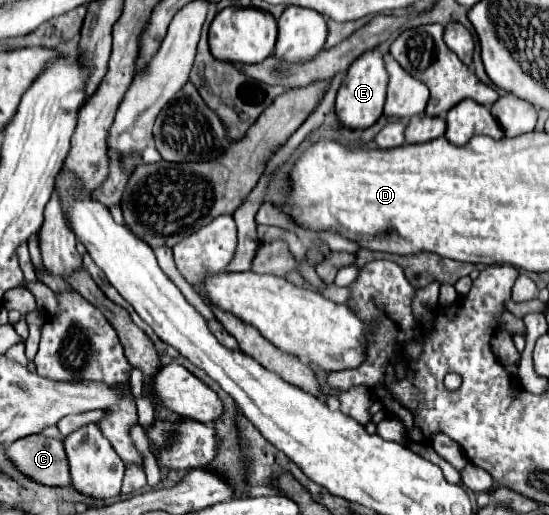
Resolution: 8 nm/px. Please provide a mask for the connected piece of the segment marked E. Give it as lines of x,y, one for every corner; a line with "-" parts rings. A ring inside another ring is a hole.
378,50
364,52
360,58
356,58
350,64
346,78
342,80
340,90
336,94
336,116
338,116
338,120
346,128
352,128
352,130
364,130
364,128
372,126
382,116
386,84
388,84
388,72
384,68
382,54

